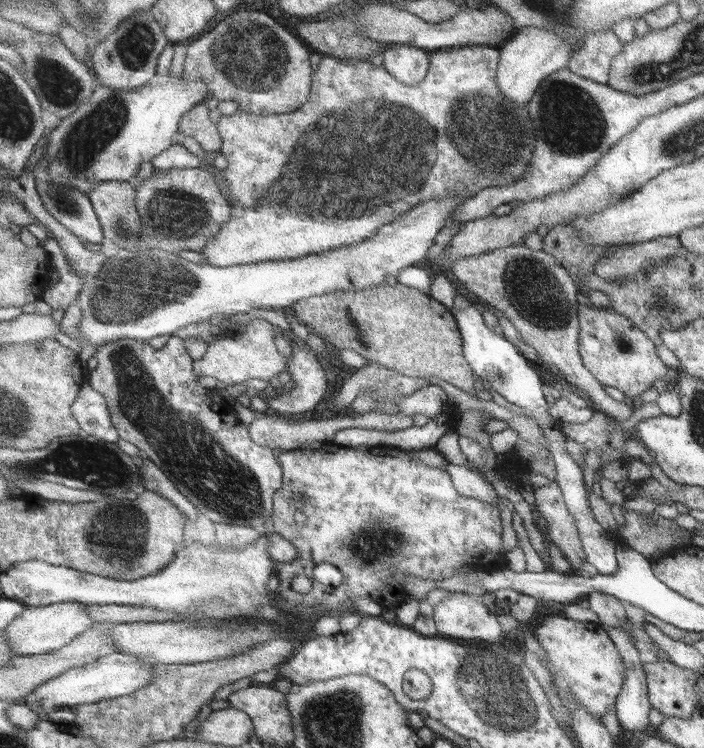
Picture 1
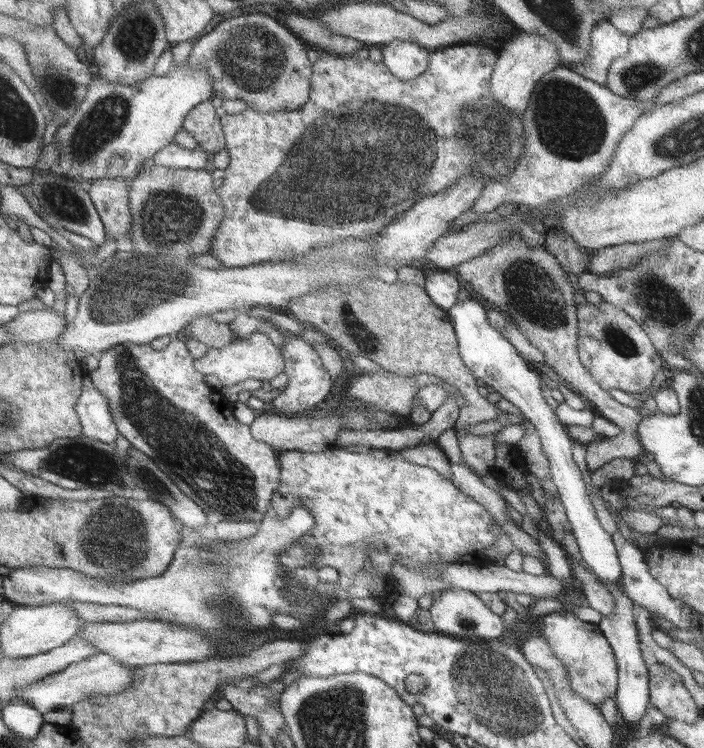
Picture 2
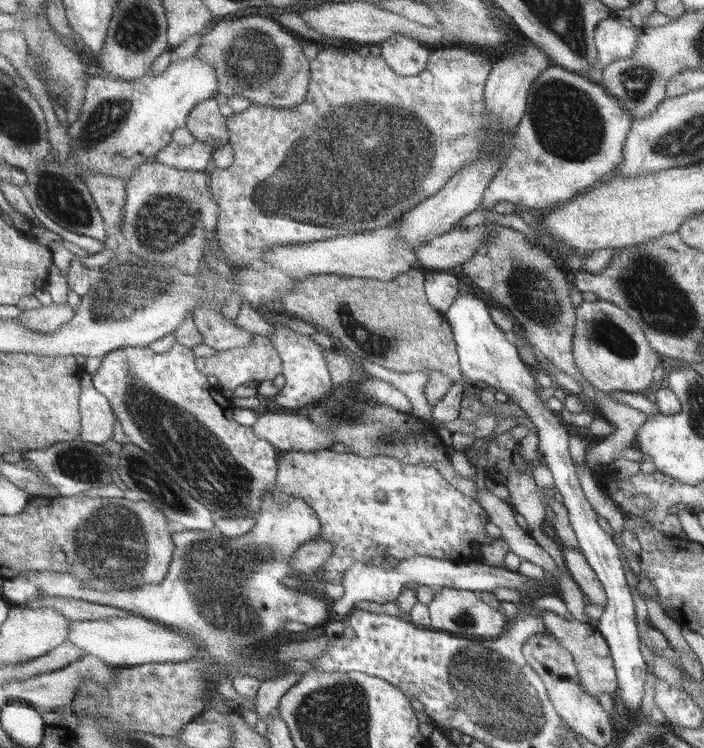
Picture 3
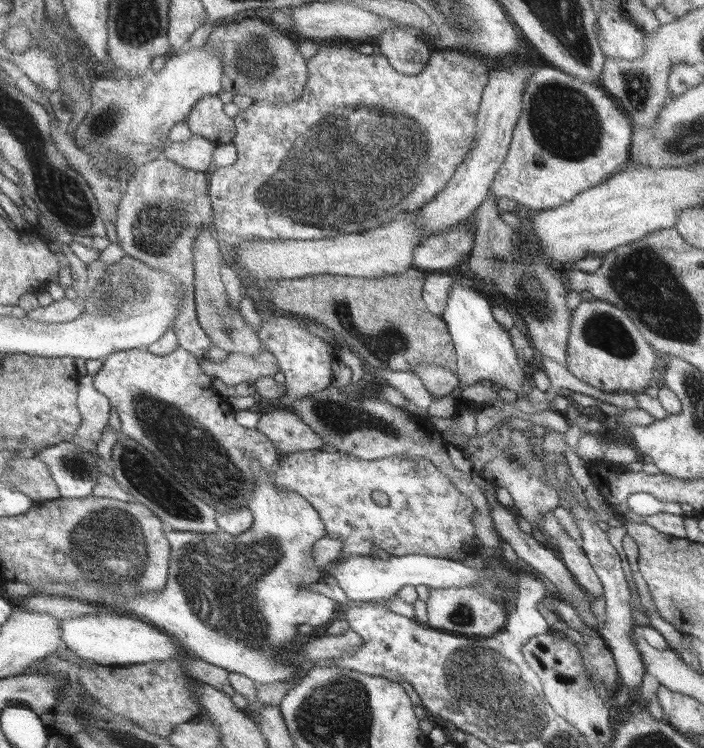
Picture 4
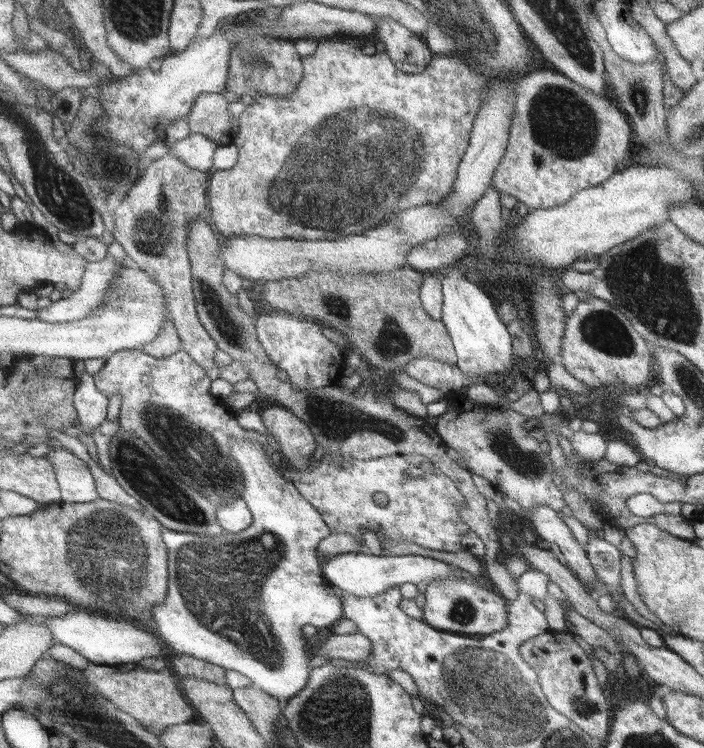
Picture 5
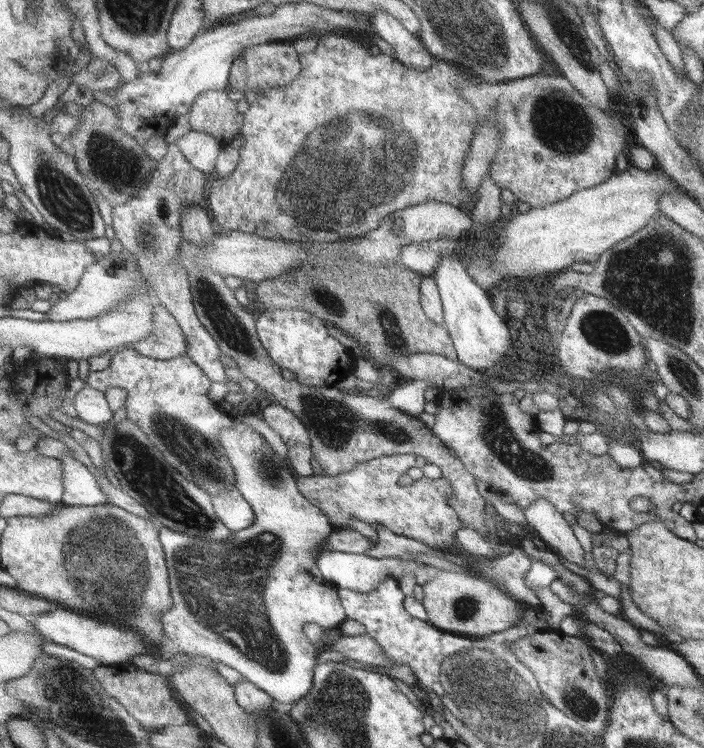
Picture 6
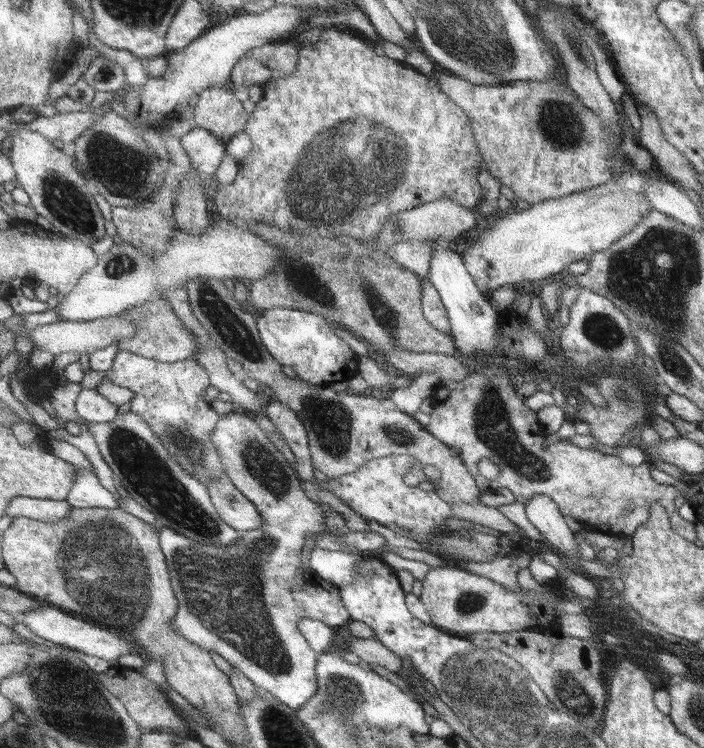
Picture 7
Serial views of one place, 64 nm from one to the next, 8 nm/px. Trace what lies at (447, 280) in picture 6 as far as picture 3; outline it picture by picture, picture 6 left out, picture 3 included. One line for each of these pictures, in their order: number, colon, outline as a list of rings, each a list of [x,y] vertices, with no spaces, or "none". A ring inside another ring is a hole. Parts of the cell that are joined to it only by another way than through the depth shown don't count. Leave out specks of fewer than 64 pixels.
3: [[[459,294],[451,306],[451,310],[445,314],[449,324],[453,326],[453,334],[457,338],[457,348],[459,348],[459,356],[461,356],[461,372],[463,372],[463,380],[459,380],[451,392],[433,408],[433,416],[439,422],[449,422],[455,418],[461,418],[461,408],[465,406],[465,390],[467,386],[487,386],[491,390],[501,390],[507,396],[511,396],[513,402],[517,402],[519,408],[523,408],[529,418],[533,420],[533,424],[539,428],[539,438],[541,438],[541,452],[545,456],[545,462],[549,464],[551,472],[555,474],[555,484],[557,490],[563,496],[563,504],[569,510],[569,520],[571,526],[577,534],[579,540],[579,548],[585,556],[587,566],[591,566],[593,574],[597,576],[597,582],[603,586],[605,592],[605,610],[597,622],[597,632],[601,632],[601,636],[605,638],[605,644],[611,650],[611,658],[613,658],[613,668],[615,668],[615,692],[623,702],[625,702],[625,710],[629,712],[629,716],[639,714],[639,706],[641,706],[641,696],[643,696],[643,680],[645,680],[645,672],[647,672],[647,664],[643,662],[643,656],[639,652],[639,630],[635,624],[635,610],[633,610],[633,602],[631,602],[631,590],[625,582],[625,574],[621,568],[621,560],[617,554],[617,548],[613,544],[613,534],[607,534],[599,528],[597,524],[597,514],[591,510],[591,506],[585,500],[583,488],[579,486],[579,478],[577,478],[577,470],[573,466],[571,460],[571,450],[569,450],[569,426],[563,424],[561,416],[555,414],[553,410],[549,410],[541,398],[539,398],[539,384],[529,368],[529,364],[525,364],[519,356],[519,350],[515,348],[511,334],[503,332],[491,318],[491,306],[485,304],[485,300],[479,300],[473,294]]]
4: [[[455,280],[449,292],[449,304],[443,318],[449,324],[449,330],[455,340],[455,348],[459,356],[459,376],[463,382],[461,388],[479,382],[487,382],[487,384],[497,382],[507,390],[525,396],[523,384],[527,380],[527,374],[523,372],[523,362],[519,362],[517,350],[511,342],[507,328],[495,320],[491,300],[483,296],[483,292],[467,288],[459,280]]]
5: [[[453,264],[449,268],[439,270],[437,274],[443,280],[443,304],[445,314],[443,322],[447,324],[449,334],[453,336],[453,344],[457,348],[459,366],[467,374],[483,374],[491,376],[495,380],[501,380],[503,374],[513,366],[513,344],[507,324],[499,316],[499,306],[493,302],[491,292],[487,292],[487,286],[477,286],[477,282],[467,280],[467,276]]]

